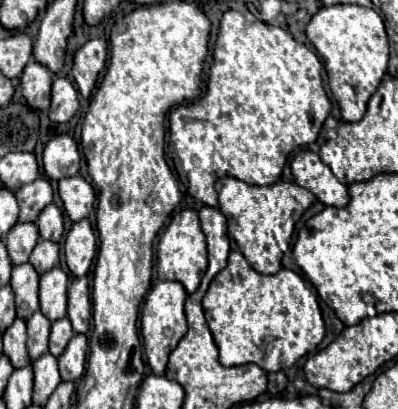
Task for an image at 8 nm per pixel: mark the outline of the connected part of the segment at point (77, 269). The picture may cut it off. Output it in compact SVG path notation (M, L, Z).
M86 218L72 224L64 242L64 256L74 276L84 276L90 270L96 256L96 236Z

